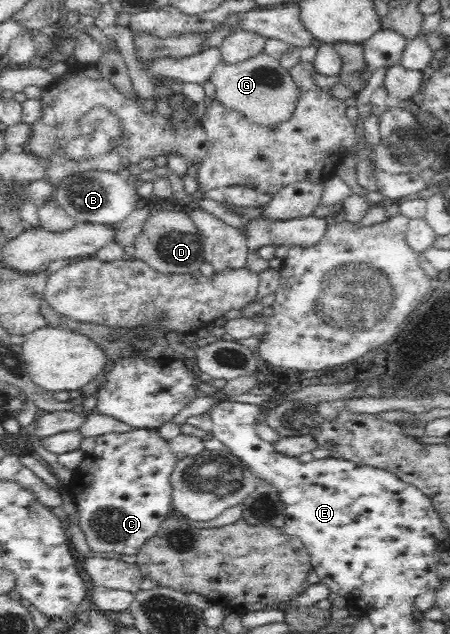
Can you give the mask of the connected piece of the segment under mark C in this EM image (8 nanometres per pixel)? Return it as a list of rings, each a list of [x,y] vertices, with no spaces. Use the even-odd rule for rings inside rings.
[[[155,429],[107,433],[96,438],[93,452],[84,454],[84,459],[79,467],[72,471],[72,479],[67,484],[73,492],[77,526],[82,530],[85,543],[92,554],[114,552],[135,556],[146,540],[154,536],[159,524],[173,513],[173,489],[170,478],[177,461],[169,443],[161,438]]]

